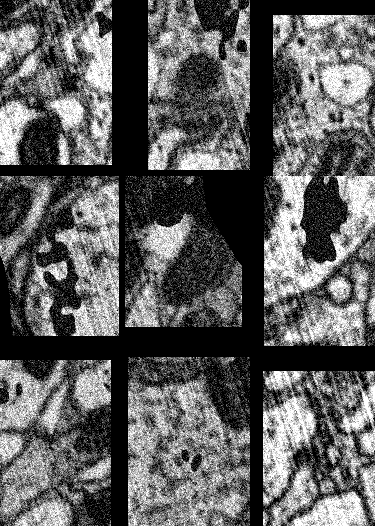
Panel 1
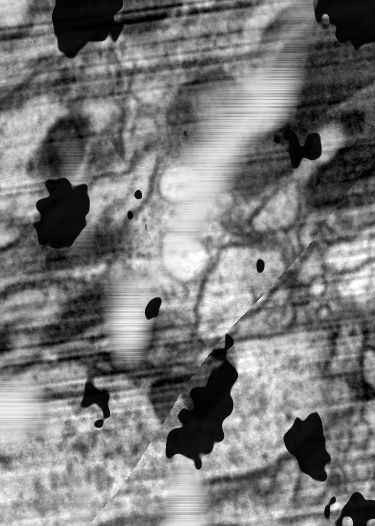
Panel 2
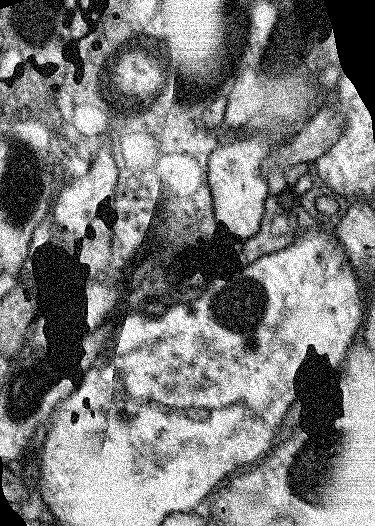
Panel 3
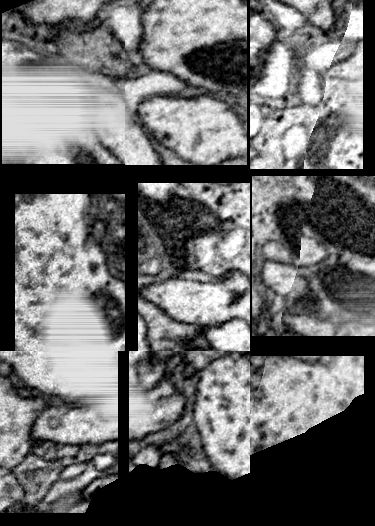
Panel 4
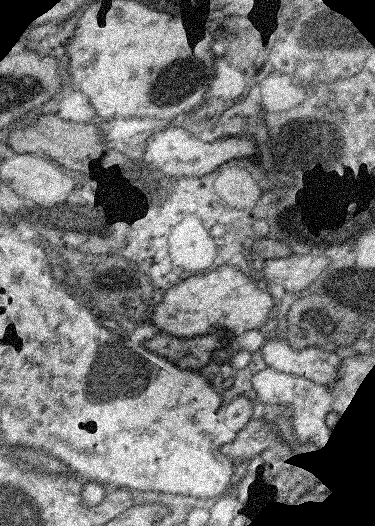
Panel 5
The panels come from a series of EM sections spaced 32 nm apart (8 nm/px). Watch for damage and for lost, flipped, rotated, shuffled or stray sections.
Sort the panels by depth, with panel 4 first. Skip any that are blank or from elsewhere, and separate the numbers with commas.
4, 3, 2, 5, 1

